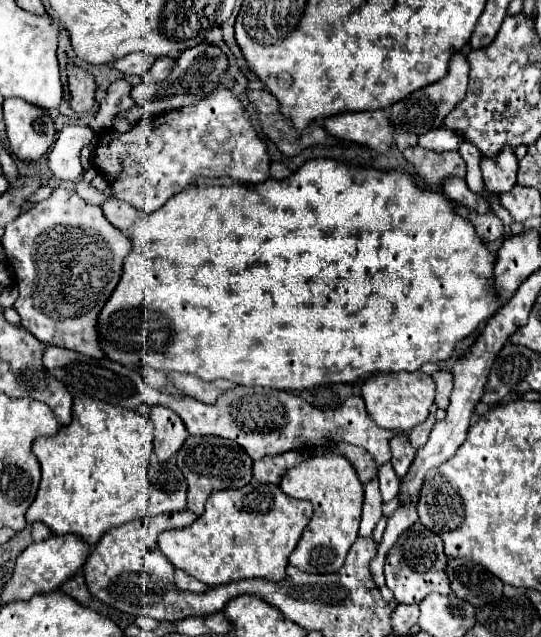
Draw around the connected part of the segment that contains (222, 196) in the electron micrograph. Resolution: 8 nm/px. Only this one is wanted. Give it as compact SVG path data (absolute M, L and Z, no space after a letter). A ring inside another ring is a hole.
M312 159L308 163L304 163L302 167L295 173L292 173L290 177L282 179L282 181L276 181L276 179L266 179L264 183L258 183L258 187L246 187L246 185L240 185L240 183L234 183L232 179L208 179L206 183L202 183L202 179L198 179L196 185L190 185L190 189L186 189L184 193L178 193L174 195L174 199L170 199L164 207L160 207L158 211L150 213L150 215L144 215L134 227L132 227L132 245L134 249L130 251L130 255L124 259L124 273L122 273L122 279L114 291L114 295L108 299L106 307L102 309L100 313L100 319L98 319L98 331L100 331L100 347L104 349L106 357L116 361L116 363L122 363L122 365L134 365L134 367L140 367L140 365L150 365L158 371L178 371L178 373L190 373L190 375L198 375L200 379L206 379L206 381L214 381L214 379L228 379L236 385L262 385L262 387L272 387L272 389L282 389L282 391L290 391L290 389L303 390L306 388L320 385L320 383L352 383L356 379L360 379L362 375L366 373L398 373L398 371L416 371L420 369L424 363L430 363L430 361L446 361L452 351L454 351L454 345L468 337L470 333L474 333L478 329L478 325L482 321L486 321L488 317L492 317L502 301L500 301L500 293L498 289L494 287L494 261L496 261L496 253L492 249L486 247L486 243L476 235L474 231L474 225L460 217L454 207L452 207L452 201L440 191L440 189L420 189L416 183L414 183L414 177L412 173L408 173L406 169L392 169L392 171L378 171L378 169L372 169L372 167L350 167L346 163L340 163L340 161L334 161L334 159Z

